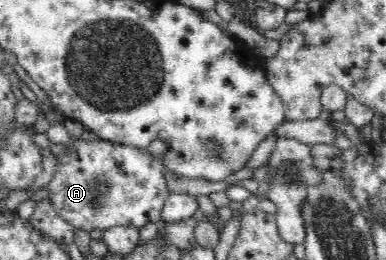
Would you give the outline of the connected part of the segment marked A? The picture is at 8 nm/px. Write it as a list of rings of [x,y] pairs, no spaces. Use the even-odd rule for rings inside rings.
[[[74,138],[69,151],[58,155],[60,168],[48,185],[50,200],[59,215],[74,228],[90,232],[99,228],[105,232],[117,226],[133,226],[141,230],[147,223],[159,225],[161,207],[169,197],[165,166],[161,162],[169,146],[162,139],[155,139],[143,152],[133,146],[97,140],[85,142]]]

